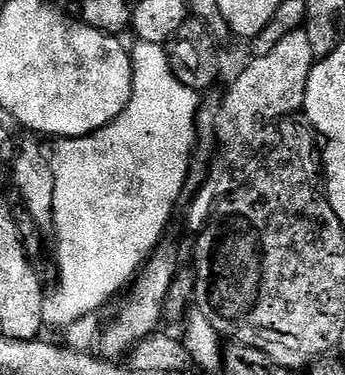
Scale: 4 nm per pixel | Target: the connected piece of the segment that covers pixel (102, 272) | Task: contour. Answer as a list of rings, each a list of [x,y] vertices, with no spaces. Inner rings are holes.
[[[136,41],[131,55],[131,71],[133,72],[133,88],[131,89],[131,99],[129,104],[105,128],[101,128],[92,134],[86,134],[80,138],[64,138],[54,143],[55,148],[50,151],[51,167],[53,168],[53,212],[55,213],[55,258],[59,261],[59,290],[55,290],[46,295],[43,299],[43,321],[51,324],[56,322],[60,328],[73,325],[77,320],[81,320],[86,314],[93,314],[101,310],[101,306],[110,300],[119,289],[122,291],[138,275],[144,262],[150,258],[156,246],[164,241],[163,229],[167,226],[167,221],[171,218],[171,213],[175,210],[175,205],[179,202],[179,197],[184,197],[187,185],[187,173],[191,170],[191,159],[193,151],[197,146],[195,137],[195,118],[199,115],[201,105],[200,95],[193,88],[181,84],[177,76],[171,71],[171,59],[163,46],[149,44],[148,42]]]

